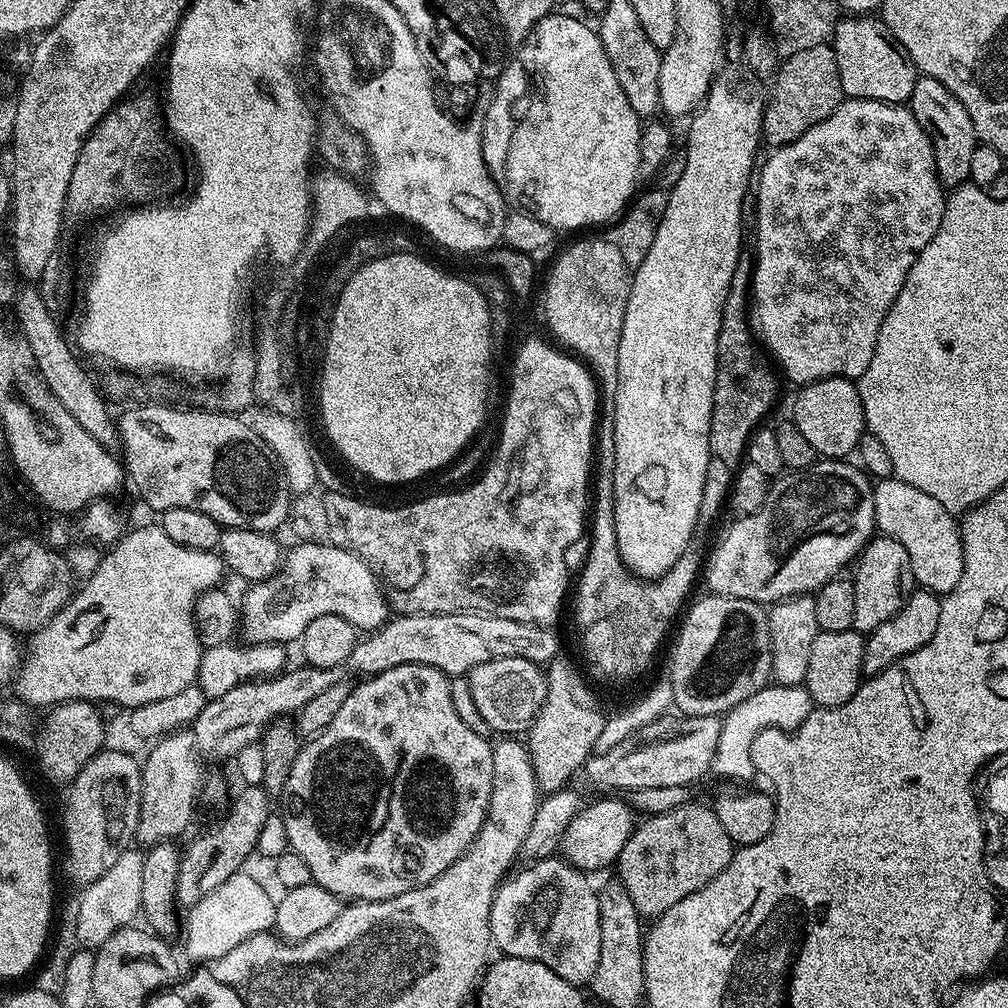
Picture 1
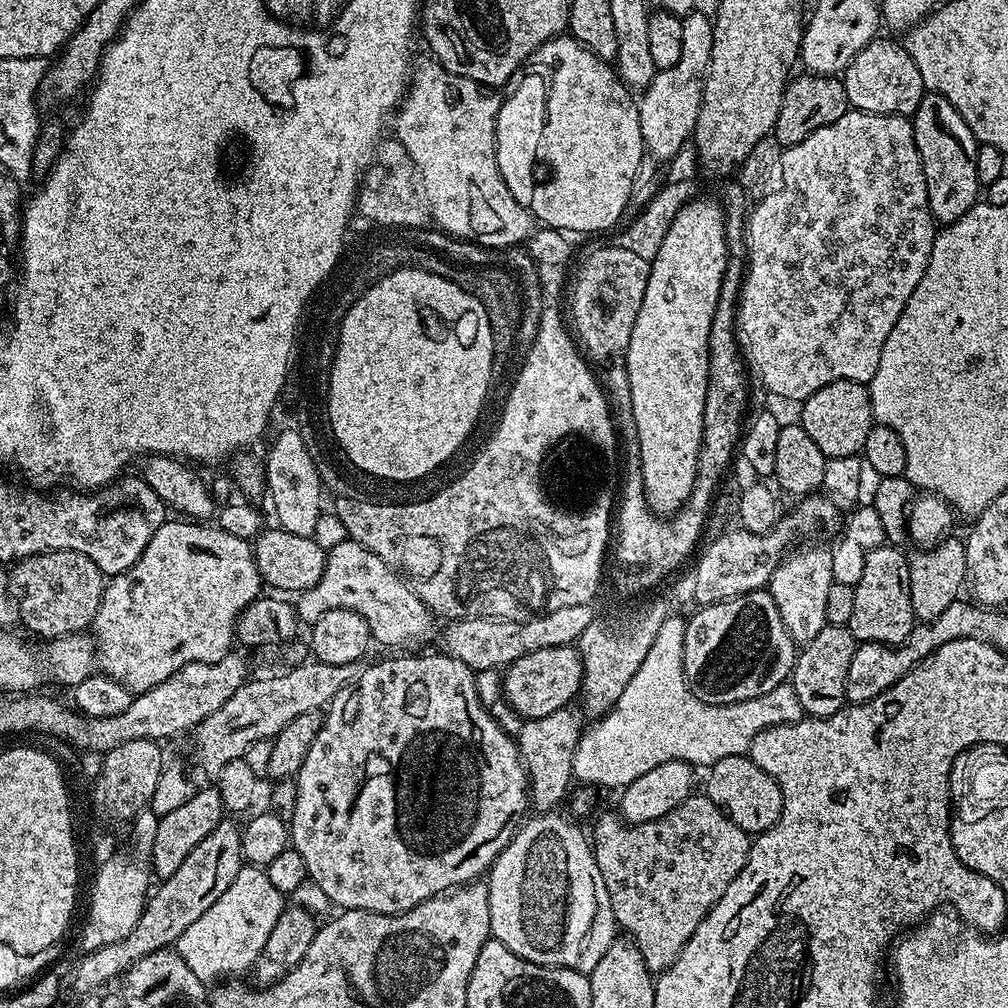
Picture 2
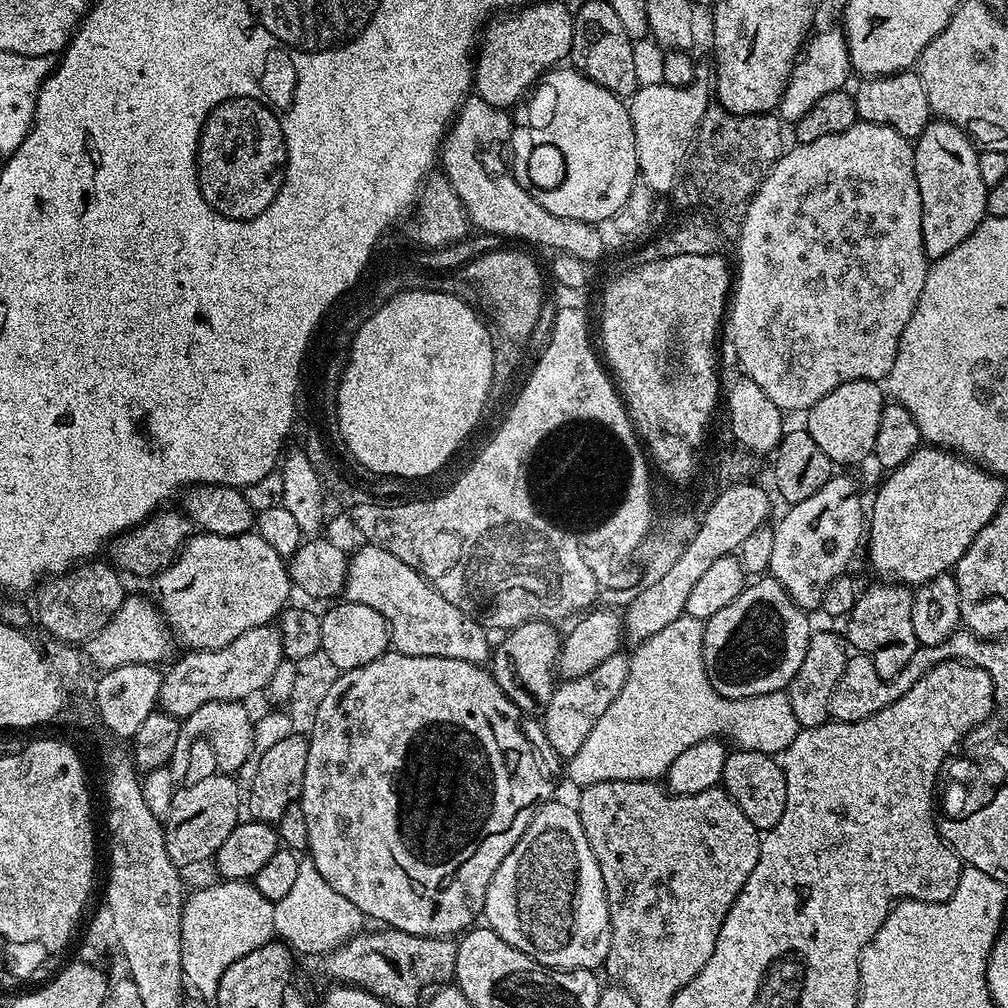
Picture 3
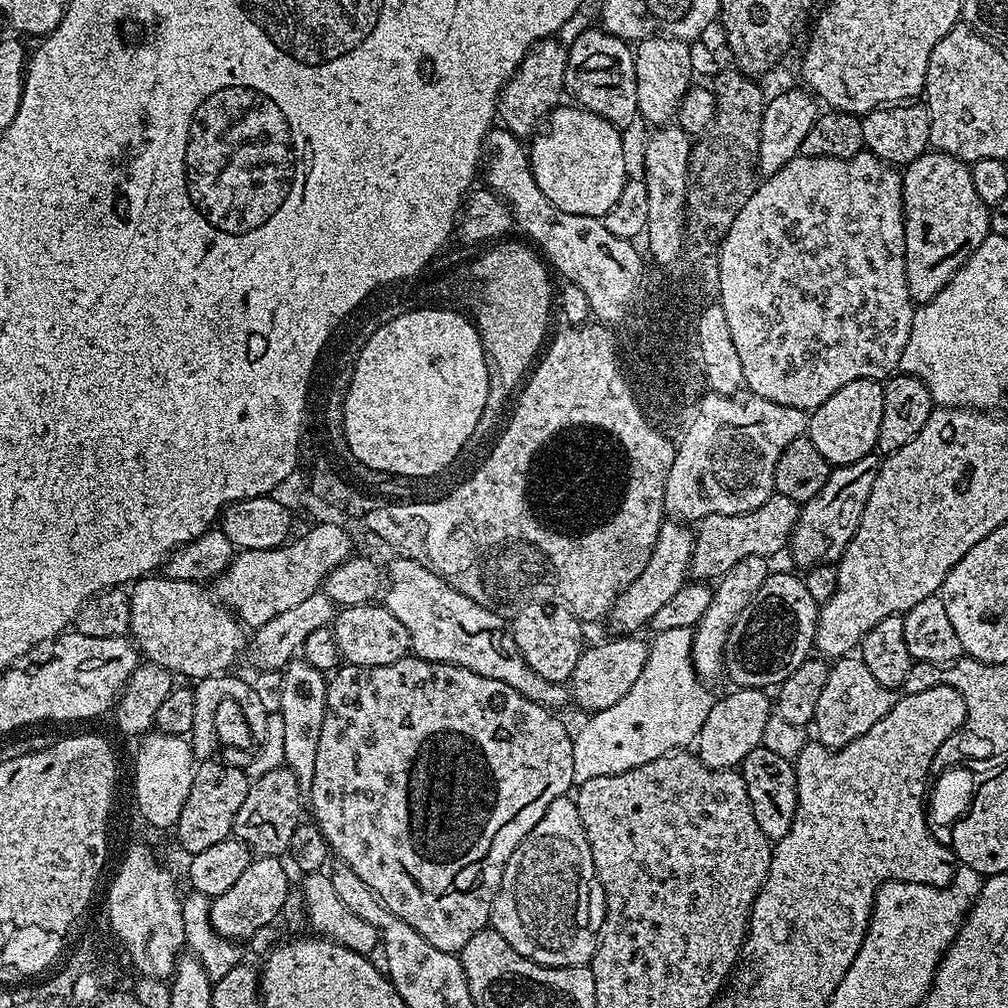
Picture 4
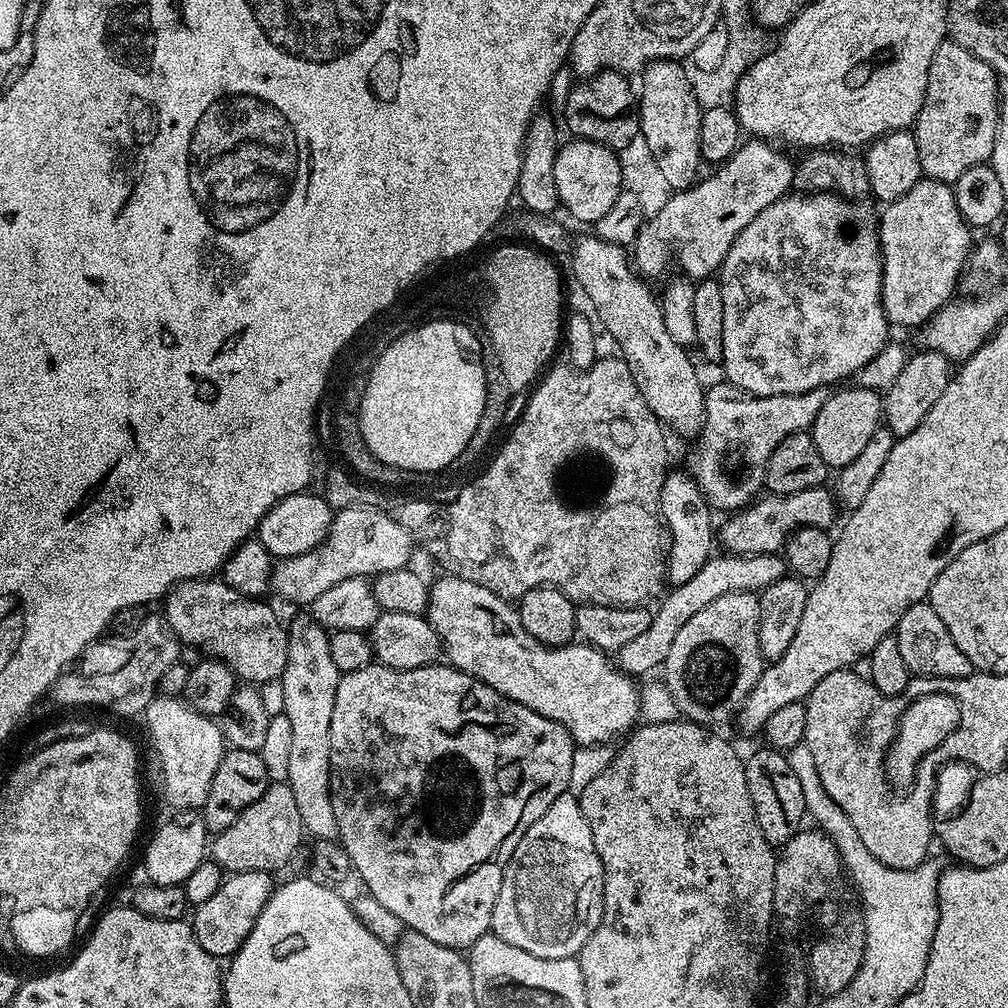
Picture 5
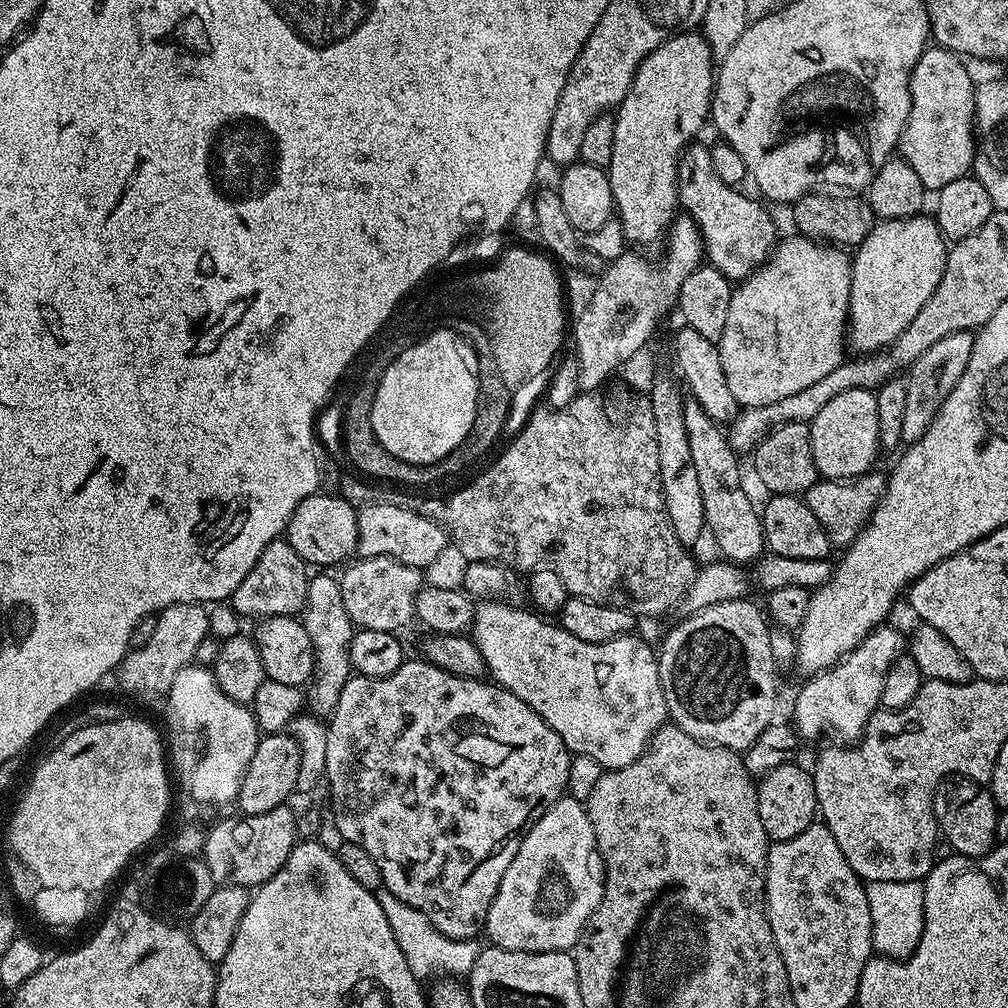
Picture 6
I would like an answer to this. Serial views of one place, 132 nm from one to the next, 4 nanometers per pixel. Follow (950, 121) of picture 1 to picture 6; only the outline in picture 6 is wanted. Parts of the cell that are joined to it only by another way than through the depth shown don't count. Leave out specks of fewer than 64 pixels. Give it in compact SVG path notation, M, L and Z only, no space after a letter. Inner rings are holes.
M928 214L907 216L897 220L880 220L873 223L870 234L866 234L866 238L858 245L851 257L849 333L846 340L853 353L883 352L899 338L902 330L910 326L910 322L914 322L918 310L922 310L922 306L930 302L930 294L934 294L934 290L938 290L938 282L942 282L949 247L949 241L945 240L935 219Z

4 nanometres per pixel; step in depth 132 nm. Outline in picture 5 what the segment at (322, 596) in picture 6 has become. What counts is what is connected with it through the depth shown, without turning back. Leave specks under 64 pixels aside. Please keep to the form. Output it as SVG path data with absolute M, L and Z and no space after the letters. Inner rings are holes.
M311 614L296 616L287 625L288 646L286 650L286 670L282 670L280 684L283 691L283 715L290 718L292 741L290 742L290 770L287 784L294 790L294 799L298 806L298 815L302 818L302 826L309 837L316 840L339 841L338 818L334 818L334 805L330 803L330 718L334 715L334 694L338 690L338 682L342 673L334 666L334 658L330 658L329 629L316 623Z

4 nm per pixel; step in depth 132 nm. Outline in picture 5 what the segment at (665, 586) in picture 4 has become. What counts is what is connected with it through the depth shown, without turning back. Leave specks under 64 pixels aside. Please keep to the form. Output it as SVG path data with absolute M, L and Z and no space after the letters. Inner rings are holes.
M669 471L662 482L660 495L660 515L667 527L670 541L670 555L668 558L669 585L675 586L682 582L690 582L702 566L714 555L714 524L712 528L713 509L708 507L706 498L700 492L700 487L693 482L687 471Z

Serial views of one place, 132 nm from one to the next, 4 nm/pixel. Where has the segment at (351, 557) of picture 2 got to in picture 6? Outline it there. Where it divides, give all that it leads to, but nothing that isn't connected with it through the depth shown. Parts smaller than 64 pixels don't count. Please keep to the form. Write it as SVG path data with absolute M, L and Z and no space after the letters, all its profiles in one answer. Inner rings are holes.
M493 598L475 605L470 635L484 659L487 675L510 694L522 698L554 729L558 738L568 747L569 753L594 758L601 769L611 770L630 766L648 748L652 735L669 719L666 698L662 690L660 661L640 634L619 636L610 642L582 642L574 638L559 623L527 607L515 608Z

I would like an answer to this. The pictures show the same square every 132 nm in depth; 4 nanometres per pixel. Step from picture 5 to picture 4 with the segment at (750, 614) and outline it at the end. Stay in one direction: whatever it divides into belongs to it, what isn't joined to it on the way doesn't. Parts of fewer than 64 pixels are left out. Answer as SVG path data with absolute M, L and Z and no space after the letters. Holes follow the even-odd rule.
M747 556L726 570L726 574L715 581L712 588L710 606L706 606L706 614L695 626L692 634L692 664L705 681L712 682L716 675L724 672L724 651L726 638L742 610L750 606L750 598L762 590L766 578L770 575L769 561L762 556Z

